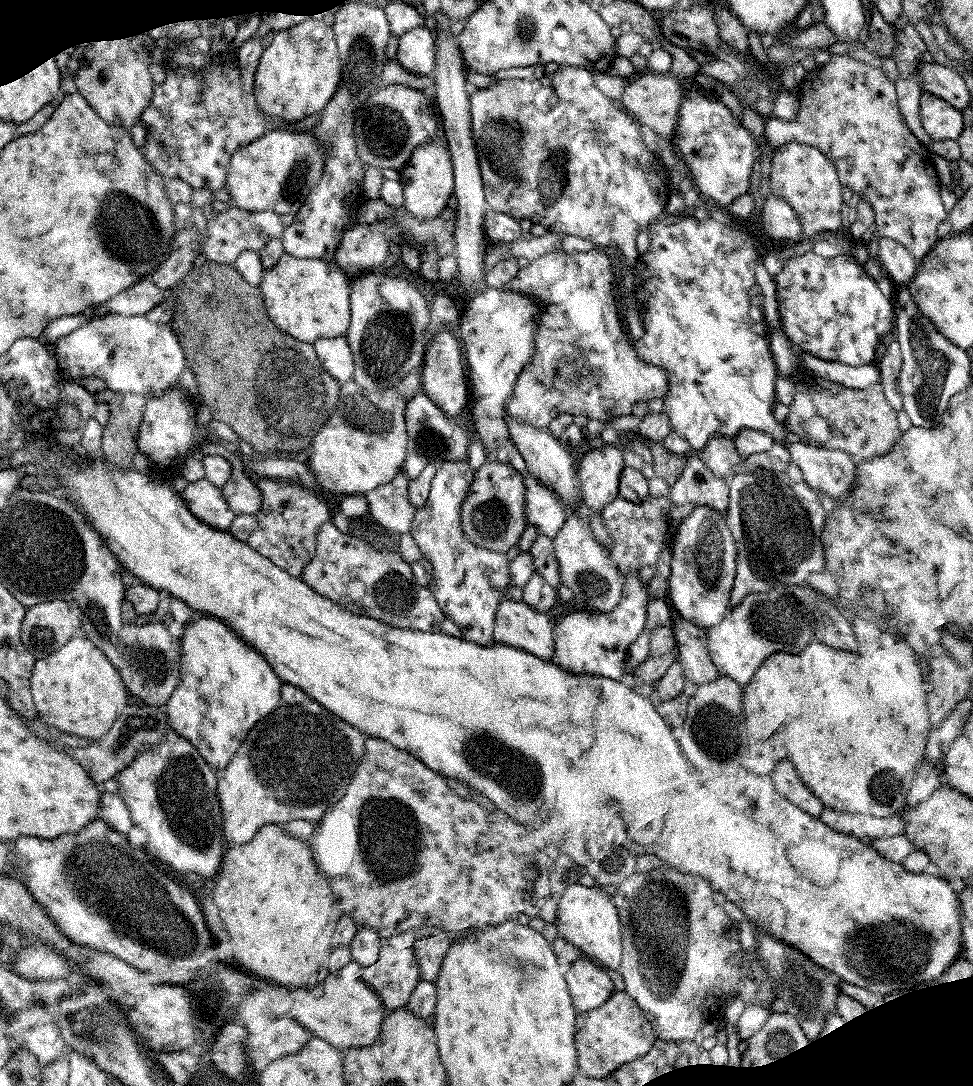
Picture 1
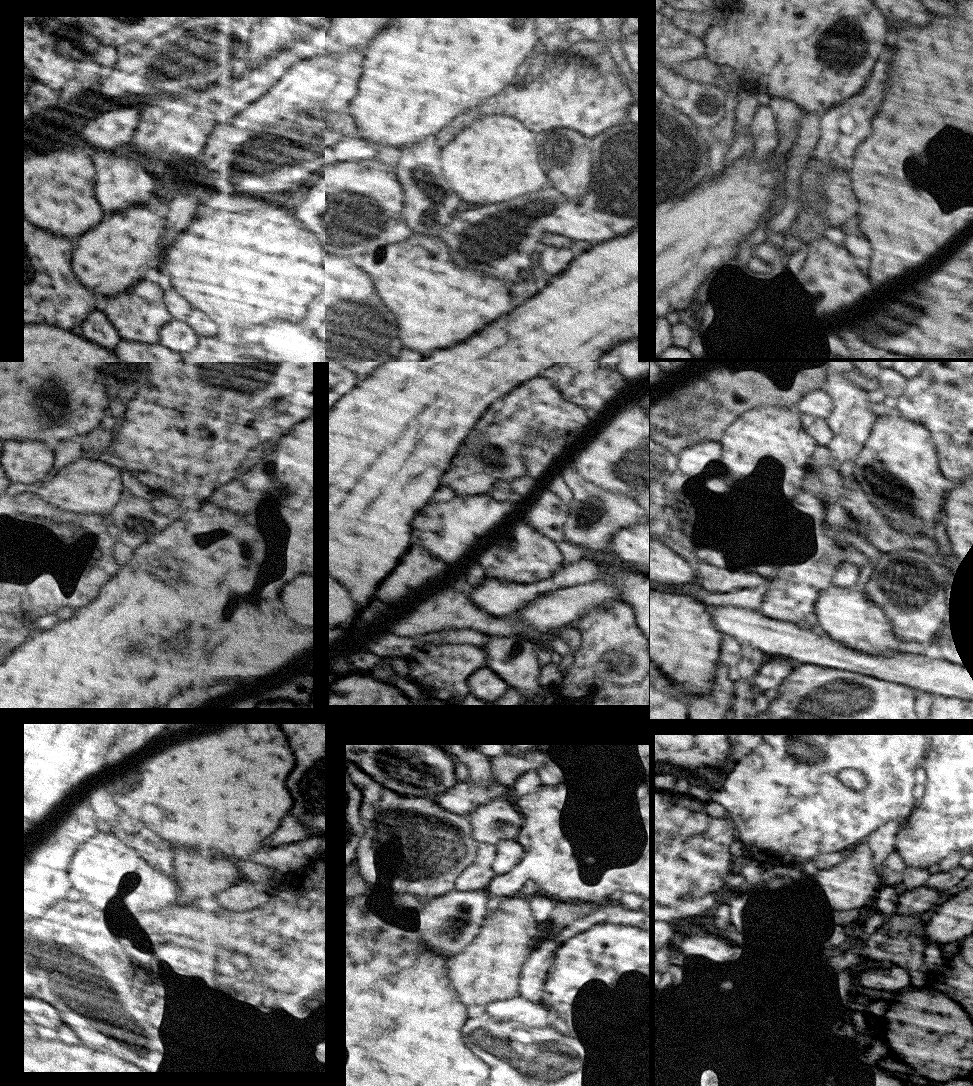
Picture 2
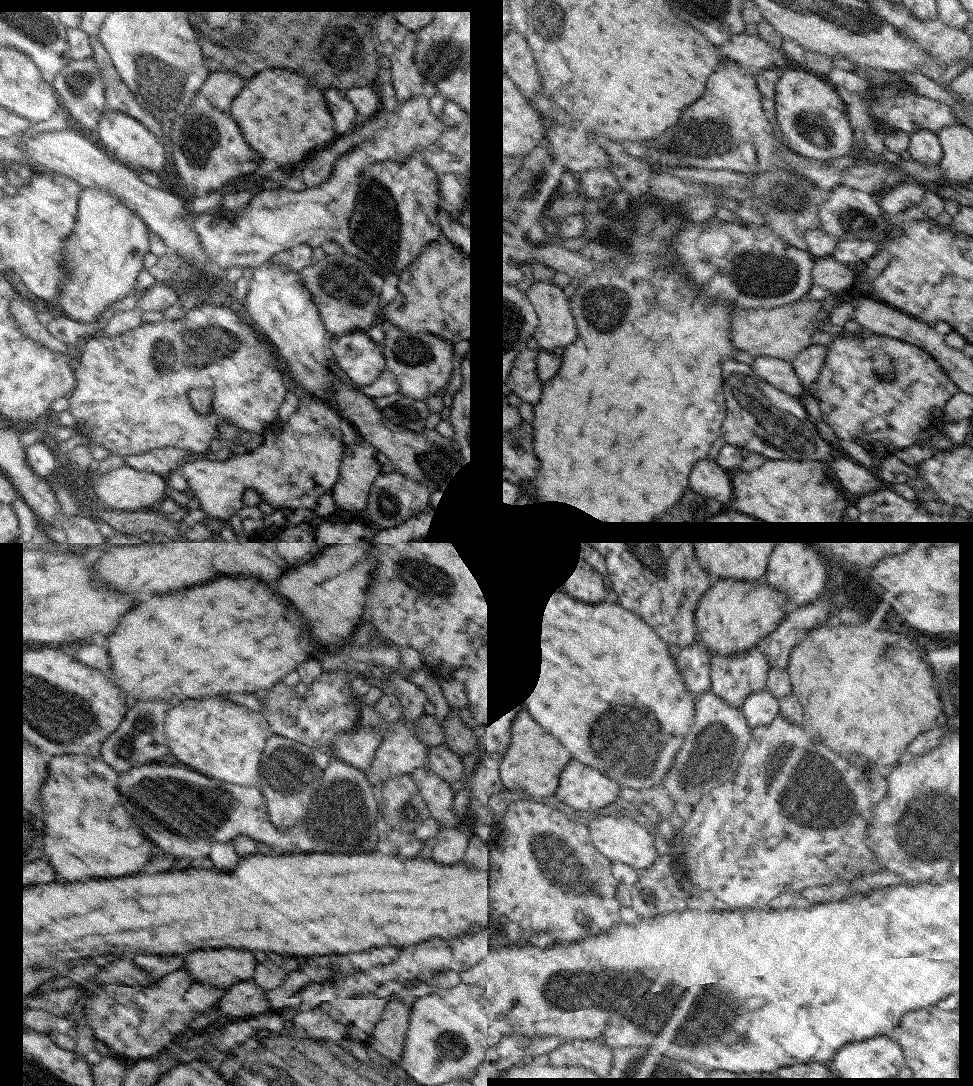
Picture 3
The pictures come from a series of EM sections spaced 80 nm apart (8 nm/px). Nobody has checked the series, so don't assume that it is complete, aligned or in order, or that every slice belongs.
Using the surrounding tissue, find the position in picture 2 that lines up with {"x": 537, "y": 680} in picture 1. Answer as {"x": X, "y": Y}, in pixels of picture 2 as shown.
{"x": 362, "y": 565}

